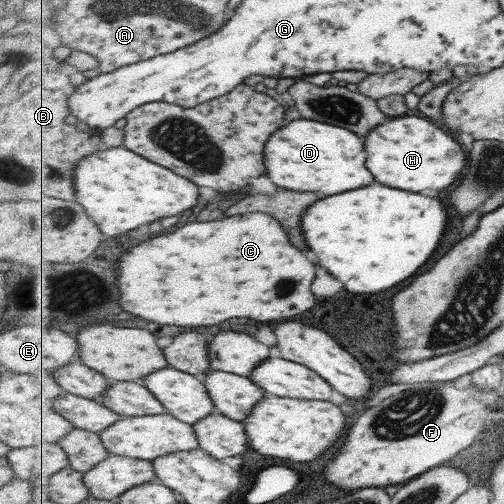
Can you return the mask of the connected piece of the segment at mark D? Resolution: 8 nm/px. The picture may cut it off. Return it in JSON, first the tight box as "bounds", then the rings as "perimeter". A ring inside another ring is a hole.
{"bounds":[265,119,375,196],"perimeter":[[[294,119],[271,135],[265,148],[267,176],[281,188],[323,192],[327,196],[367,186],[375,176],[367,170],[363,158],[363,138],[339,125]]]}

